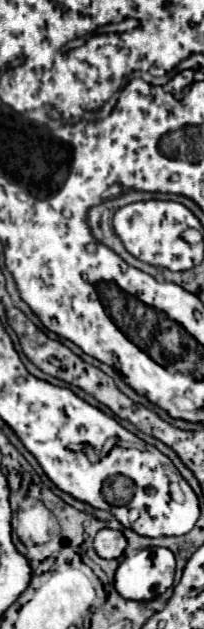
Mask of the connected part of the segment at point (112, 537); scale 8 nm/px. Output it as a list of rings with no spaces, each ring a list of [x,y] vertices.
[[[101,529],[95,535],[95,551],[103,559],[117,559],[127,547],[127,539],[121,531],[113,529]]]

